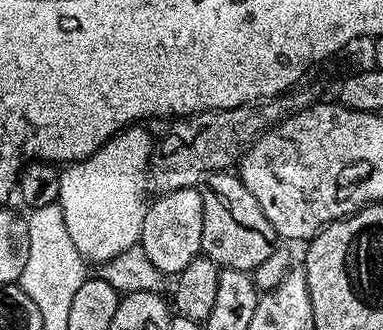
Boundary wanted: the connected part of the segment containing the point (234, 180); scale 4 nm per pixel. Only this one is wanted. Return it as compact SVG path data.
M232 172L207 174L198 187L202 196L203 257L225 270L253 271L277 249L278 235L266 220L258 200L244 187L244 181Z

